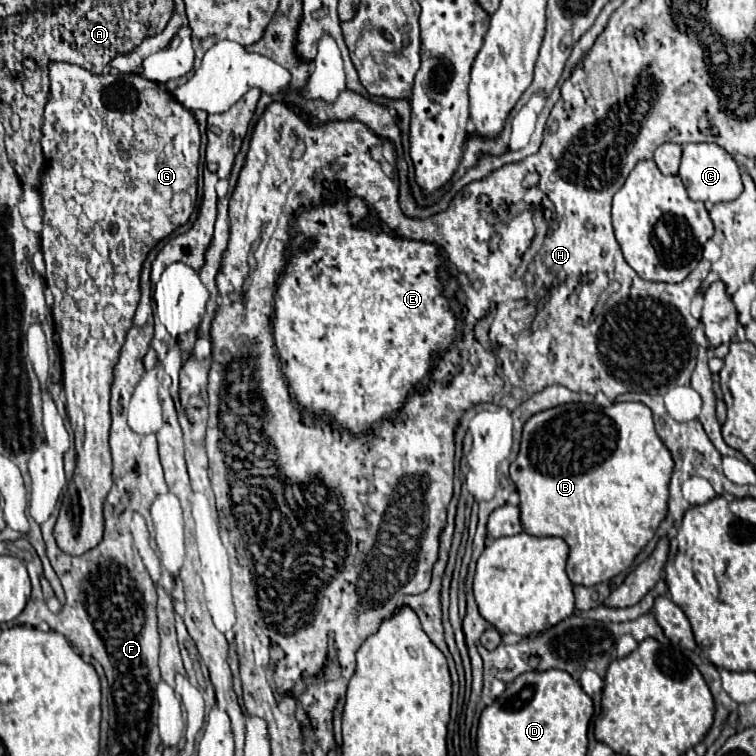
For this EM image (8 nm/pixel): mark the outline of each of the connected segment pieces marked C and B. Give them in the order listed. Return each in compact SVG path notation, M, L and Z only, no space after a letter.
M688 143L682 147L682 163L678 171L690 199L694 201L710 201L710 203L720 203L720 201L732 201L742 193L742 181L740 181L740 171L732 155L718 147L716 143Z
M570 403L570 405L560 405L560 407L540 411L524 423L522 445L520 445L520 453L518 453L516 461L510 465L510 479L514 481L516 491L520 495L522 529L534 537L554 535L554 537L564 539L570 547L568 565L566 565L566 573L568 573L570 581L574 585L594 587L602 581L610 581L612 577L616 577L618 573L628 569L632 565L634 557L640 553L640 549L654 537L654 531L658 529L660 521L666 517L666 511L668 511L666 501L668 501L668 481L670 481L672 469L674 469L674 461L670 457L670 451L664 447L664 443L656 435L654 423L652 423L652 413L644 403L612 403L610 407L600 407L596 403Z

